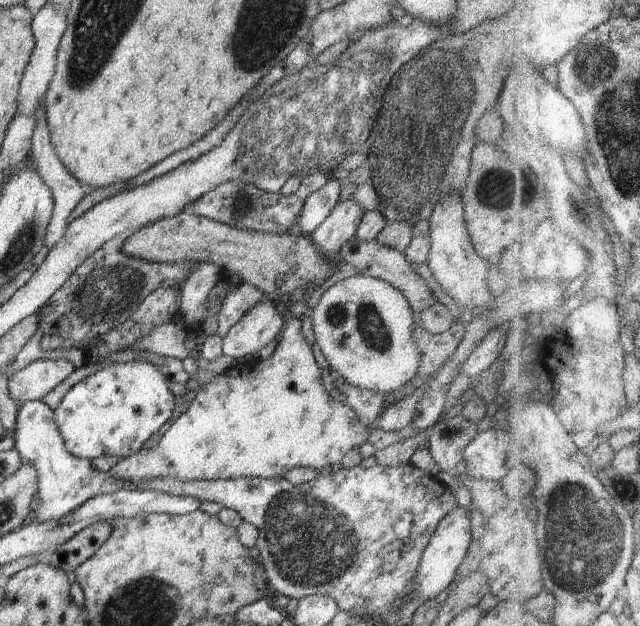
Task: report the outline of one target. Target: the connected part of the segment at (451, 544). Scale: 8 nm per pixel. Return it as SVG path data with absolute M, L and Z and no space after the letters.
M457 505L449 515L445 515L439 522L435 533L425 547L417 573L415 573L415 592L423 602L435 599L443 589L453 585L456 571L469 551L469 545L473 541L471 531L470 512L465 507Z

